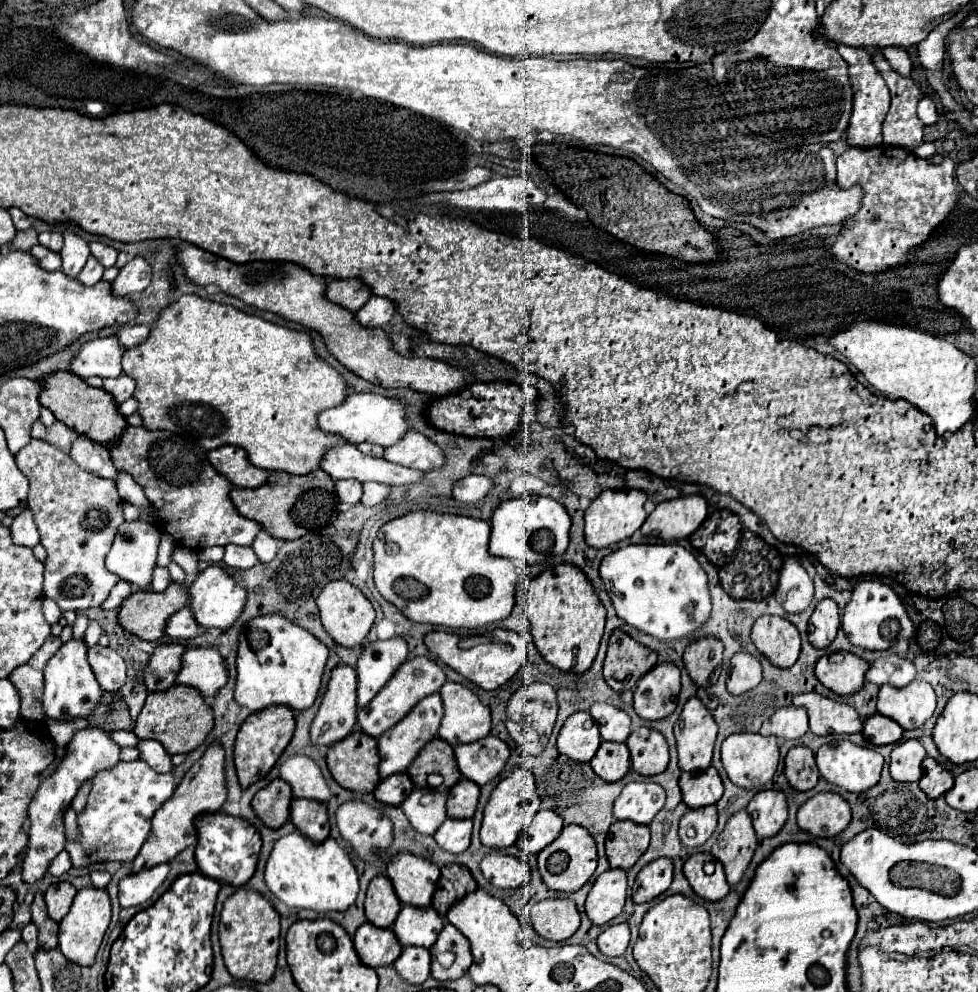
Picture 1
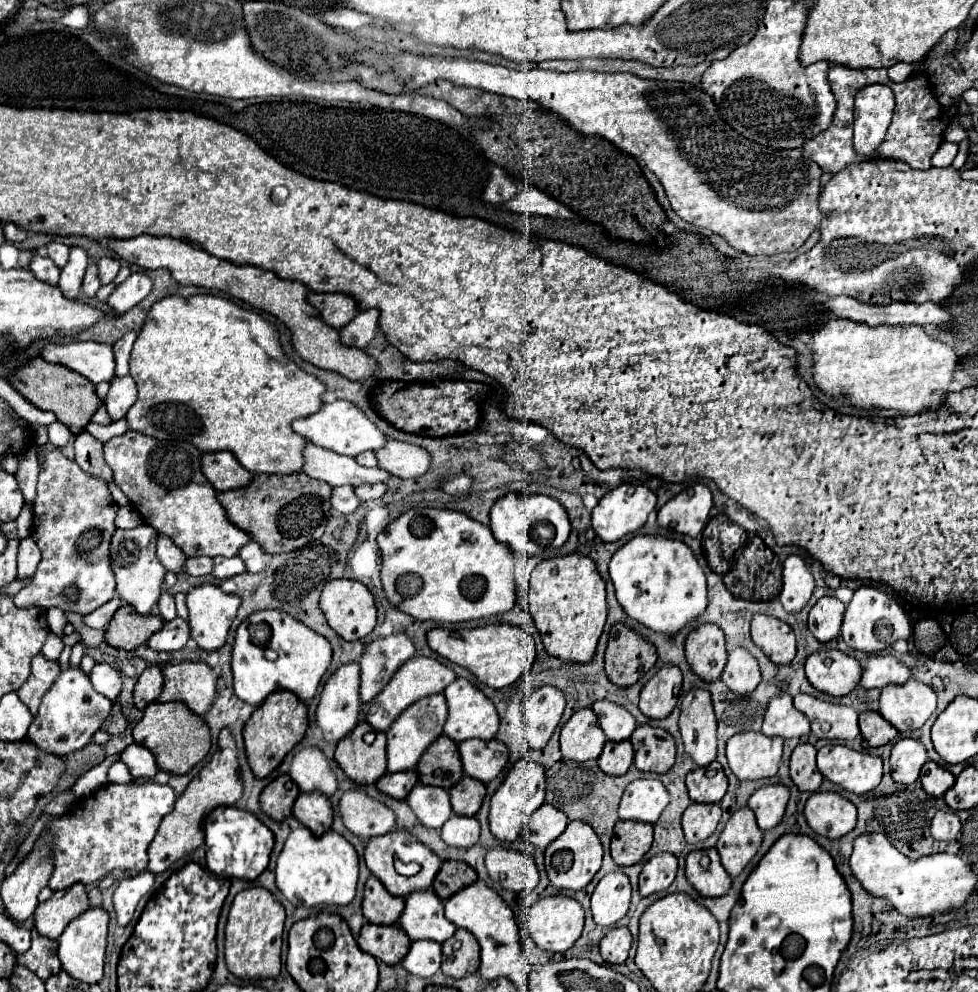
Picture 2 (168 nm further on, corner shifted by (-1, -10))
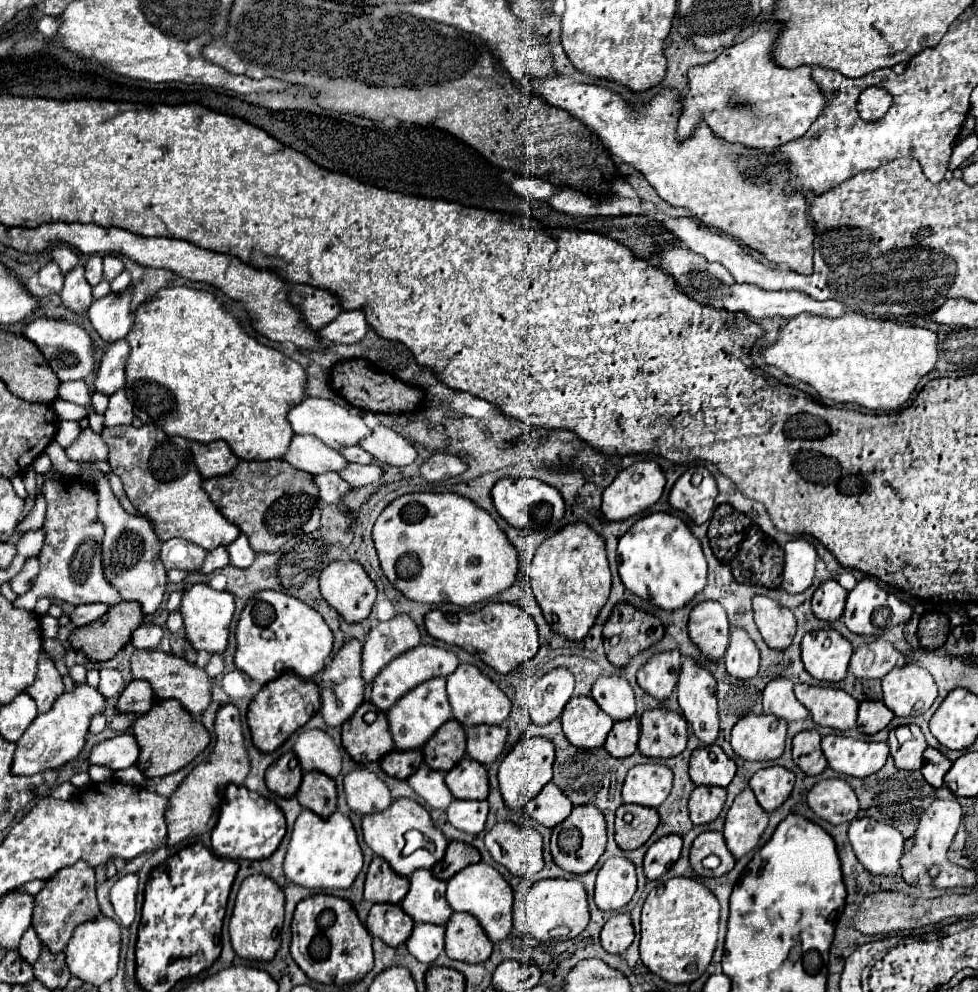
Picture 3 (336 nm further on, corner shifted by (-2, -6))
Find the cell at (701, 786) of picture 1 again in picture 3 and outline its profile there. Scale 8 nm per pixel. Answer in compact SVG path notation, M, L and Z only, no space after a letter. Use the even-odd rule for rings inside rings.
M714 743L710 747L698 747L690 757L690 779L694 785L728 787L734 779L736 765Z

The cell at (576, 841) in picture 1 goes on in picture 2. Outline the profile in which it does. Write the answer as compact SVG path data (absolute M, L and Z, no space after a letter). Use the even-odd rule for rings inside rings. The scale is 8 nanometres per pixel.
M571 821L565 829L565 833L561 833L547 849L545 849L545 867L547 867L547 875L551 879L551 883L559 889L573 889L579 891L583 889L593 875L599 871L601 867L601 857L603 857L603 847L601 847L601 839L599 835L593 831L593 827L589 827L583 821ZM557 849L569 849L575 855L573 867L567 873L551 873L551 855Z

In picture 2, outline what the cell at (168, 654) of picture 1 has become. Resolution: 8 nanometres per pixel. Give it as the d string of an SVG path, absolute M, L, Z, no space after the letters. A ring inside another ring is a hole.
M153 665L153 667L147 667L141 675L139 675L139 681L135 685L135 707L137 709L145 709L149 703L157 701L157 697L161 695L161 689L163 689L163 673L161 673L161 667L159 665Z

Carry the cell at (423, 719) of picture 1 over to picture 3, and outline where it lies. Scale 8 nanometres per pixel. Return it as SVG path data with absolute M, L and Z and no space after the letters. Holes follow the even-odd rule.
M436 677L424 685L418 685L414 691L406 693L406 697L402 697L386 715L396 749L420 749L438 727L452 719L452 707L446 695L446 679Z

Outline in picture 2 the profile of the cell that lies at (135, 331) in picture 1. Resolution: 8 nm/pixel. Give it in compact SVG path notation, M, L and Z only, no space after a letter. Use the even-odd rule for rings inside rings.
M129 331L129 333L125 333L125 335L113 345L115 363L117 363L117 367L115 367L115 377L125 377L125 375L129 375L129 355L131 355L135 337L137 337L137 333L135 333L135 331Z

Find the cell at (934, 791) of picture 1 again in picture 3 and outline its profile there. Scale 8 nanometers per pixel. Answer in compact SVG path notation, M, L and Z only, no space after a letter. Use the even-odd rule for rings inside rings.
M928 747L928 749L924 751L922 775L924 775L924 779L926 779L930 785L934 785L936 789L942 787L942 779L944 779L944 775L948 773L950 767L952 767L952 761L950 761L946 755L942 755L940 751L936 751L936 749L932 749L932 747Z

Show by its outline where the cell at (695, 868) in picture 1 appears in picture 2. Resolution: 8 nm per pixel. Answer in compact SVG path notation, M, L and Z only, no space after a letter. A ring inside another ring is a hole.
M715 847L711 849L697 849L687 855L687 881L705 897L719 897L729 891L731 887L731 877L723 869L719 853ZM701 857L709 857L709 865L701 867Z

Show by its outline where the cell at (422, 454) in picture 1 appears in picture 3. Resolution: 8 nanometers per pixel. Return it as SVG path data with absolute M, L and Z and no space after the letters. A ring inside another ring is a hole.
M378 425L374 427L372 435L360 443L376 461L392 465L392 467L406 467L416 461L418 453L412 443L408 443L400 433Z

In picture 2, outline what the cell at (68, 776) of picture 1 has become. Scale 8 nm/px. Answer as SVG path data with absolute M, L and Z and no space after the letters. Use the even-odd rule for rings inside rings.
M41 833L35 841L33 853L25 857L21 863L23 871L15 871L11 877L7 877L1 885L1 899L3 907L9 919L13 921L27 921L35 907L37 907L37 895L43 887L47 887L49 875L51 875L51 837L47 833Z

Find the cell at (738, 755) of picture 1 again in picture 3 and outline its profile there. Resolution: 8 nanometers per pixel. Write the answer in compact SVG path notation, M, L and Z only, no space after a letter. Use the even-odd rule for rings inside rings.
M746 715L732 727L732 749L744 761L774 761L784 753L786 721L772 715Z

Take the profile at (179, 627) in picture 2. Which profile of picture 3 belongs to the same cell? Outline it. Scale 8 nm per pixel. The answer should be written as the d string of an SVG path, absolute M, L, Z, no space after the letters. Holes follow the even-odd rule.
M142 625L134 631L132 635L132 645L136 649L156 649L158 643L162 641L164 629L158 625Z

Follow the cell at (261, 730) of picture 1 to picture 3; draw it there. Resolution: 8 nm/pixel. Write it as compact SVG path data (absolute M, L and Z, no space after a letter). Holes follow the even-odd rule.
M282 673L282 677L270 681L252 699L248 707L248 725L252 731L254 747L262 753L276 751L294 731L308 723L320 709L320 691L314 681L302 681L294 673Z

